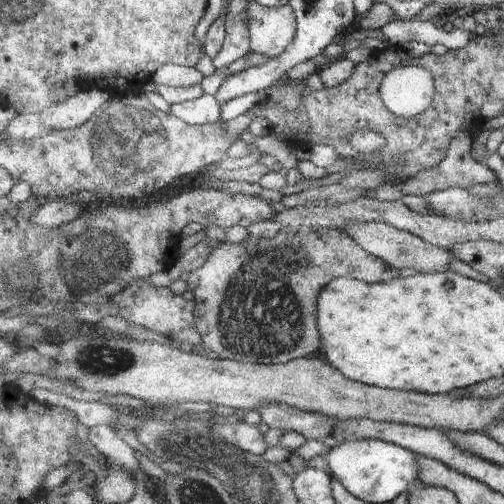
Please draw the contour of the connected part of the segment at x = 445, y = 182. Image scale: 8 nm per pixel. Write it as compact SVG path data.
M465 131L459 133L456 137L453 137L448 155L439 166L418 172L413 178L407 179L405 184L401 184L401 186L385 185L378 189L368 190L367 198L382 201L399 201L400 198L407 196L407 194L425 197L435 191L447 190L449 187L452 189L455 187L466 189L475 186L475 184L499 184L500 180L497 178L497 174L485 162L479 162L471 155L470 140L469 133Z

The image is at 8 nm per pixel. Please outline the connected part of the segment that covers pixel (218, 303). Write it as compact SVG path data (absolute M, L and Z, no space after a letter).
M286 226L279 231L279 234L272 239L262 239L255 235L249 236L245 242L242 243L229 243L227 241L217 243L209 252L208 258L204 265L189 274L188 288L194 293L196 301L195 316L196 327L199 332L202 343L205 348L210 351L216 352L223 359L231 359L234 361L244 363L261 363L264 365L272 364L287 364L292 360L315 356L320 354L322 350L322 336L319 334L317 328L317 298L321 294L325 286L331 280L339 277L347 277L351 279L359 279L366 283L381 282L383 272L389 269L385 261L382 261L377 256L367 252L358 242L355 242L351 235L339 229L316 229L315 227L290 227Z

